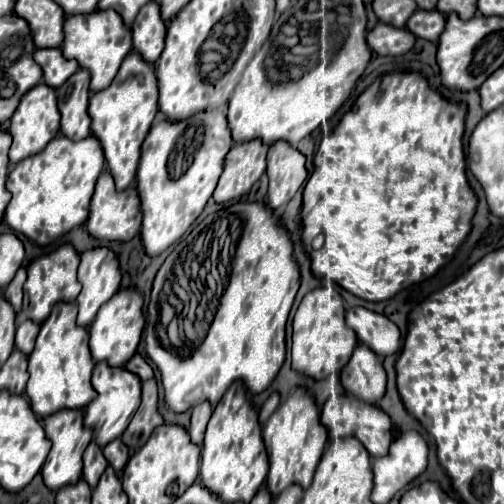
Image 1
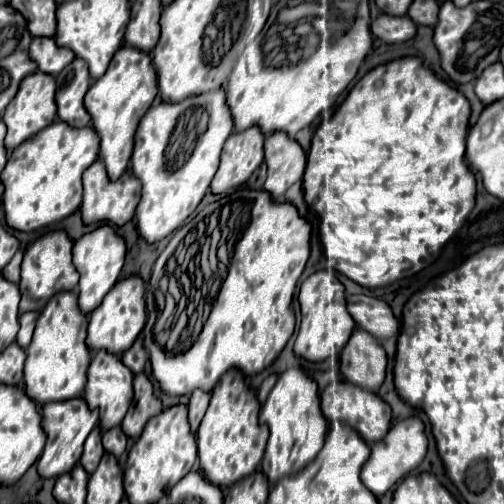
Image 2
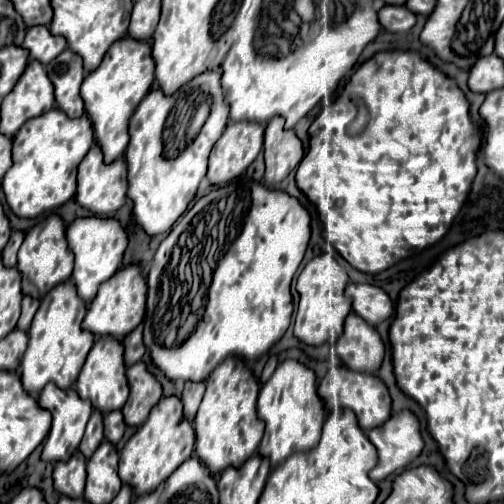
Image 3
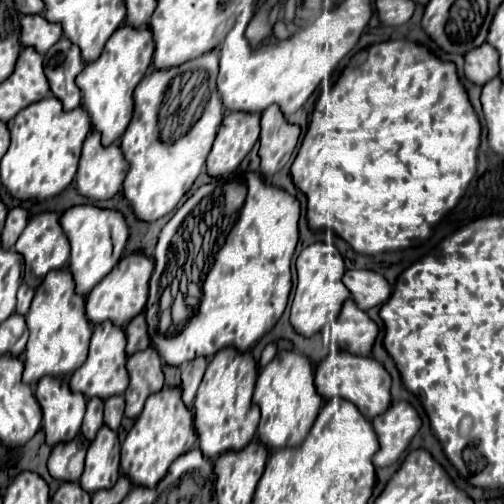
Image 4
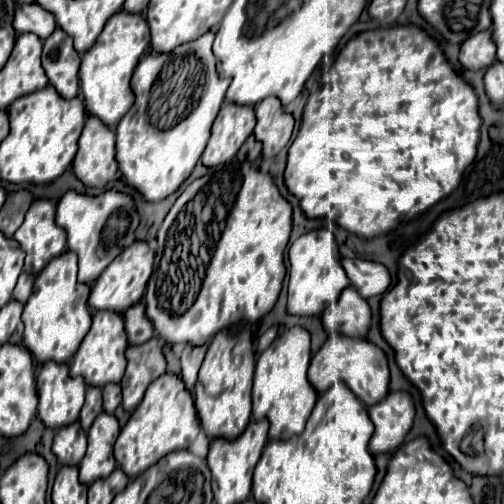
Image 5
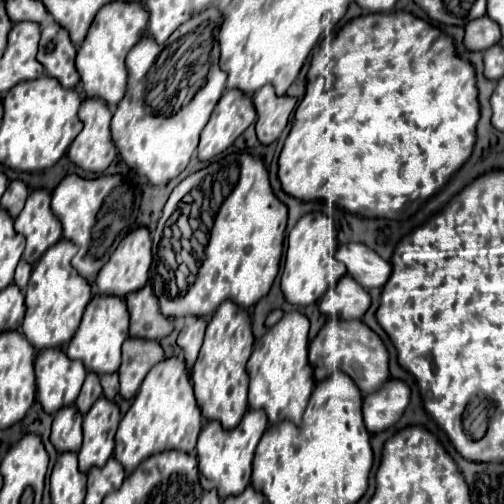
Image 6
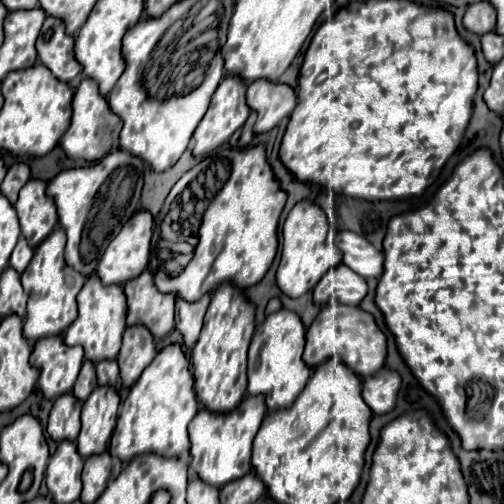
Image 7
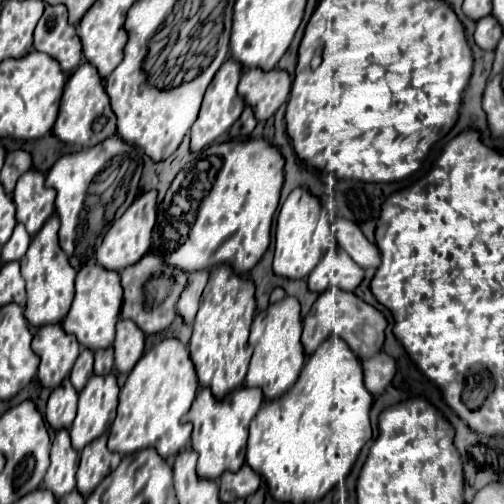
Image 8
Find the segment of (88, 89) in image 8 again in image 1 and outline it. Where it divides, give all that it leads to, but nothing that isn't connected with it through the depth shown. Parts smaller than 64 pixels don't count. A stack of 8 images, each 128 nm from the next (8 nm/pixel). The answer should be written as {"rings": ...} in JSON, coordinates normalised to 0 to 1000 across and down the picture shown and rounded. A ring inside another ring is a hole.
{"rings":[[[202,341],[202,349],[190,361],[190,381],[183,389],[179,405],[179,433],[171,440],[171,456],[183,472],[198,480],[258,480],[278,460],[282,421],[278,421],[278,389],[266,369],[234,381],[226,373],[226,357],[214,341]]]}

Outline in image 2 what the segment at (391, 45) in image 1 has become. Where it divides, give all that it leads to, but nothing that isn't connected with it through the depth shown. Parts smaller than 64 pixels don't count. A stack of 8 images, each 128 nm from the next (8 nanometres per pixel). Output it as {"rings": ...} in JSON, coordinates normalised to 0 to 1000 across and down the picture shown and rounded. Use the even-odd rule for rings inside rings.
{"rings":[[[754,28],[738,52],[738,71],[766,83],[766,87],[790,87],[790,83],[806,83],[813,75],[825,71],[825,48],[810,36],[786,36],[786,32],[770,32],[770,28]]]}

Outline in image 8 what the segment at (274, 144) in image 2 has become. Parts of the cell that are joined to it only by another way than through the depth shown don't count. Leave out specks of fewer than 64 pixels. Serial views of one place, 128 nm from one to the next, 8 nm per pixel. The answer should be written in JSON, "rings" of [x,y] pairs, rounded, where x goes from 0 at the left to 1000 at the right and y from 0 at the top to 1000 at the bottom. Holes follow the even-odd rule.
{"rings":[[[484,139],[472,183],[492,210],[500,210],[508,238],[532,238],[548,218],[571,202],[579,155],[560,139]]]}

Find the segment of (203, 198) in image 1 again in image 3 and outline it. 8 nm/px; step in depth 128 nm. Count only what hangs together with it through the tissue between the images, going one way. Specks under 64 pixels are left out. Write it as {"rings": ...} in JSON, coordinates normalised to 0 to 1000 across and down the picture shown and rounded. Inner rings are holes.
{"rings":[[[437,143],[409,147],[409,171],[417,175],[413,187],[421,194],[417,228],[409,246],[401,250],[389,278],[345,317],[329,317],[321,310],[321,254],[329,246],[333,222],[341,218],[355,185],[329,190],[317,179],[298,179],[286,198],[274,206],[258,234],[258,286],[250,298],[250,325],[254,325],[254,393],[266,401],[266,433],[282,448],[282,456],[298,468],[333,460],[345,440],[369,421],[373,405],[393,381],[401,353],[413,341],[413,310],[440,270],[452,246],[452,206],[444,202],[444,183],[433,163]]]}

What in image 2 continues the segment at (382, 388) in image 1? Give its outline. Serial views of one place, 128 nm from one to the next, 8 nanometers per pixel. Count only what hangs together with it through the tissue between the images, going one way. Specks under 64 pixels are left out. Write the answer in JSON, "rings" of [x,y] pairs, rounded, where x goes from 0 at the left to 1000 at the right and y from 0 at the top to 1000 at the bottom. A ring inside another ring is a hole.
{"rings":[[[706,651],[675,706],[675,738],[683,754],[722,774],[746,778],[762,758],[766,698],[718,651]]]}

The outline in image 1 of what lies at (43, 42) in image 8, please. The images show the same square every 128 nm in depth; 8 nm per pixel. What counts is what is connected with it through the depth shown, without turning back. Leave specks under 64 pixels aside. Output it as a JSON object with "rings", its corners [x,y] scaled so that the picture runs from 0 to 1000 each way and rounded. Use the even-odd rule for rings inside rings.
{"rings":[[[159,135],[127,171],[111,179],[115,214],[123,226],[119,262],[139,278],[167,278],[179,270],[175,167],[179,167],[179,143]]]}

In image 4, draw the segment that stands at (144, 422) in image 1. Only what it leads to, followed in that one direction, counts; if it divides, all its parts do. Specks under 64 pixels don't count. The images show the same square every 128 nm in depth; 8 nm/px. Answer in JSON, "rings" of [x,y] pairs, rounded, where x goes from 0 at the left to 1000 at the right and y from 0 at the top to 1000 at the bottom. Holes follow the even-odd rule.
{"rings":[[[298,687],[286,698],[258,706],[250,734],[258,746],[258,766],[246,782],[250,825],[270,829],[270,825],[278,825],[278,817],[286,810],[286,794],[306,778],[317,778],[317,770],[325,766],[321,714],[317,714],[313,698]]]}

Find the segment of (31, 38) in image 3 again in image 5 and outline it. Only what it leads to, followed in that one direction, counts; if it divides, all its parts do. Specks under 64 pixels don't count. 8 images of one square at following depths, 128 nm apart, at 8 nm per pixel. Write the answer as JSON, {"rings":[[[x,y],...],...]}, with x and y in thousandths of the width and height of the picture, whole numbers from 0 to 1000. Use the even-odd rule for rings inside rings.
{"rings":[[[36,8],[28,28],[28,60],[36,67],[63,63],[79,79],[91,79],[111,60],[111,40],[75,8]]]}

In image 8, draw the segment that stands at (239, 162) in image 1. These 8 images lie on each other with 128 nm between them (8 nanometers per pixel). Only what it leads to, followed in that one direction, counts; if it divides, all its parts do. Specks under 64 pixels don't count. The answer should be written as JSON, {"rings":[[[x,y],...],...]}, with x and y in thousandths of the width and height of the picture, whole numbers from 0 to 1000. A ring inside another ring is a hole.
{"rings":[[[452,115],[440,127],[440,135],[433,139],[433,147],[425,151],[417,175],[405,187],[397,230],[393,230],[393,238],[381,250],[381,270],[377,270],[377,298],[381,302],[397,302],[397,298],[413,294],[433,270],[452,262],[460,254],[460,246],[476,234],[476,226],[484,218],[484,198],[472,190],[472,179],[468,179],[472,163],[476,163],[476,151],[480,151],[480,135],[460,115]]]}

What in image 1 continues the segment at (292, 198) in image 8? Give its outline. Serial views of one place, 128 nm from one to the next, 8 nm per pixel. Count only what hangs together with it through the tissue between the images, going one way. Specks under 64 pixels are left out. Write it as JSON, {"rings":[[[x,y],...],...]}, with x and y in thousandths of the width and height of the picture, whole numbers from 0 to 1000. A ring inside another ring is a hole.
{"rings":[[[643,567],[611,579],[591,607],[579,655],[579,730],[623,754],[643,754],[655,742],[675,738],[710,683],[706,663],[687,647],[683,599],[667,567]]]}

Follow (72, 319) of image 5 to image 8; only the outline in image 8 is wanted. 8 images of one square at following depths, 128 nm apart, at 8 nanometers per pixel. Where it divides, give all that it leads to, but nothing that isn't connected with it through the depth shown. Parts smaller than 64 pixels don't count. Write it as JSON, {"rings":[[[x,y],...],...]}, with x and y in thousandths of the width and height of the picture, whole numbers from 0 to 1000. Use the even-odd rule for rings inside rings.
{"rings":[[[107,425],[87,444],[87,452],[67,468],[48,516],[40,520],[44,548],[52,556],[52,579],[56,579],[48,627],[67,651],[95,647],[95,643],[123,643],[147,591],[151,536],[139,528],[135,508],[115,488],[115,452],[119,452],[119,440],[115,440],[115,429]]]}

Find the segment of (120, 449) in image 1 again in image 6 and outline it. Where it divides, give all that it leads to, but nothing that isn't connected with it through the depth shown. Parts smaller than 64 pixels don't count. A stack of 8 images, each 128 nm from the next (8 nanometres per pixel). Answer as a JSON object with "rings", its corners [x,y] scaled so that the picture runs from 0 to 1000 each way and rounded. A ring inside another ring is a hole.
{"rings":[[[206,742],[206,746],[198,746],[198,762],[206,770],[206,786],[214,794],[226,794],[226,786],[234,782],[234,742]]]}

